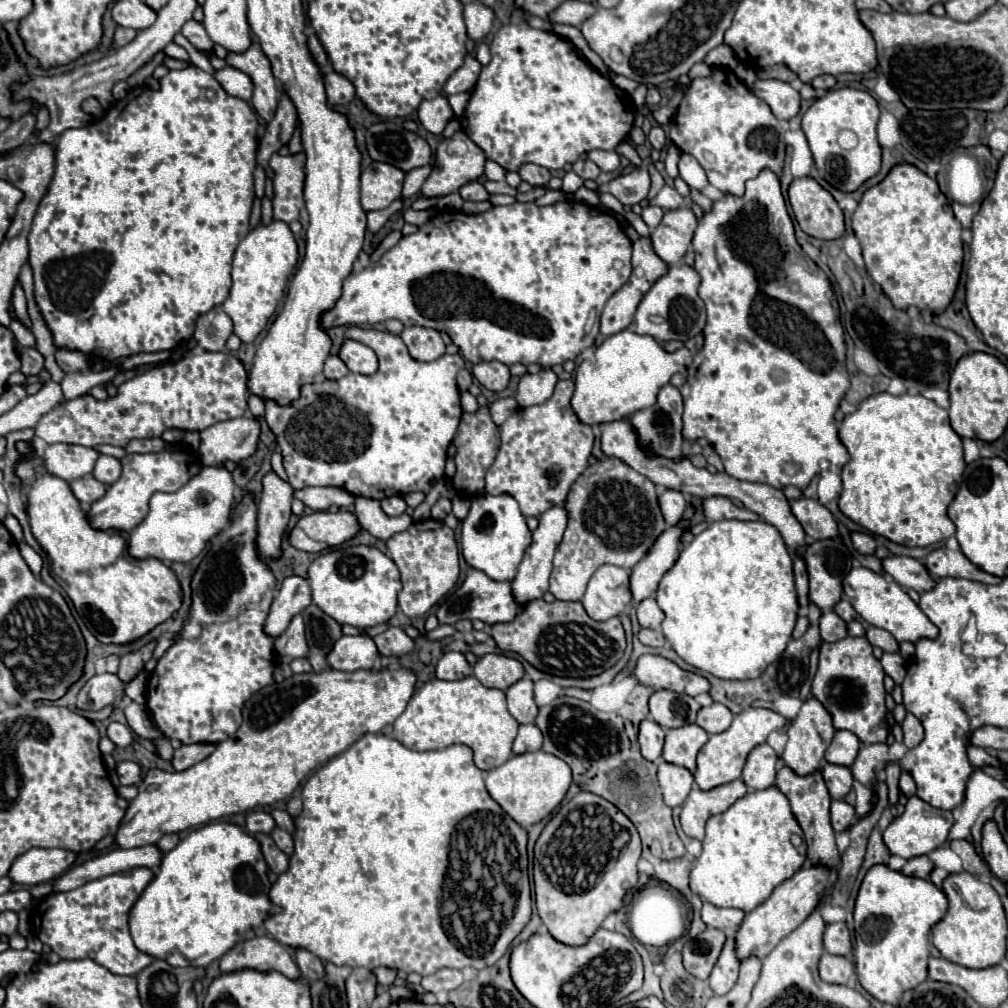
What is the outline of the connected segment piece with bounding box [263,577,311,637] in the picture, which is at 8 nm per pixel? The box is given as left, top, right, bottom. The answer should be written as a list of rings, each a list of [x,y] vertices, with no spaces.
[[[287,577],[281,585],[279,595],[273,599],[269,617],[265,621],[265,635],[279,637],[291,623],[295,615],[311,605],[309,583],[303,577]]]

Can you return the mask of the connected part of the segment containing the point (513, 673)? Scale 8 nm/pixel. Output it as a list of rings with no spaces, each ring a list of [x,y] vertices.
[[[483,655],[473,667],[473,675],[485,685],[493,689],[505,691],[509,685],[517,683],[525,671],[521,661],[507,655]]]

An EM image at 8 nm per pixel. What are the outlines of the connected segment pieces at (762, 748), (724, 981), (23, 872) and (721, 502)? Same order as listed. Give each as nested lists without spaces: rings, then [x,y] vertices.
[[[767,743],[757,745],[747,757],[741,779],[749,789],[767,789],[775,783],[777,763],[779,755]]]
[[[731,937],[731,939],[727,939],[727,943],[725,943],[725,947],[721,951],[721,957],[715,963],[713,973],[709,977],[709,985],[711,985],[715,995],[725,995],[727,991],[731,991],[731,987],[737,981],[739,959],[737,959],[733,947],[735,947],[735,943],[733,943],[733,937]]]
[[[29,849],[11,865],[9,877],[21,885],[55,881],[77,861],[75,851],[67,849]]]
[[[709,497],[703,505],[705,517],[709,523],[721,521],[721,519],[739,519],[739,521],[759,521],[759,515],[753,511],[747,511],[745,507],[733,505],[727,497]]]

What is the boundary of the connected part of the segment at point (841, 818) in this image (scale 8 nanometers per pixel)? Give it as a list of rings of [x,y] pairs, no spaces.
[[[831,801],[831,825],[833,829],[847,831],[855,821],[855,809],[845,801]]]

